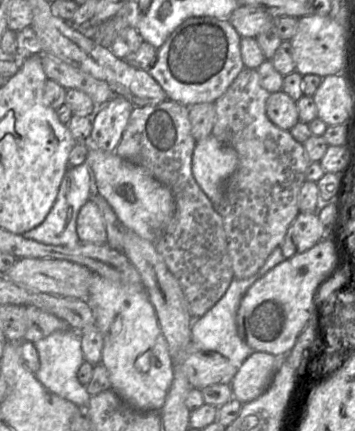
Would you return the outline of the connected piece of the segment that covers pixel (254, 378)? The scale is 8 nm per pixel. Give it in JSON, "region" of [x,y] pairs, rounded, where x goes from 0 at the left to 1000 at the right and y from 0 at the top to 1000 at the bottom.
{"region":[[[713,817],[670,854],[648,891],[659,923],[693,937],[738,916],[783,858],[786,833],[752,817]]]}

